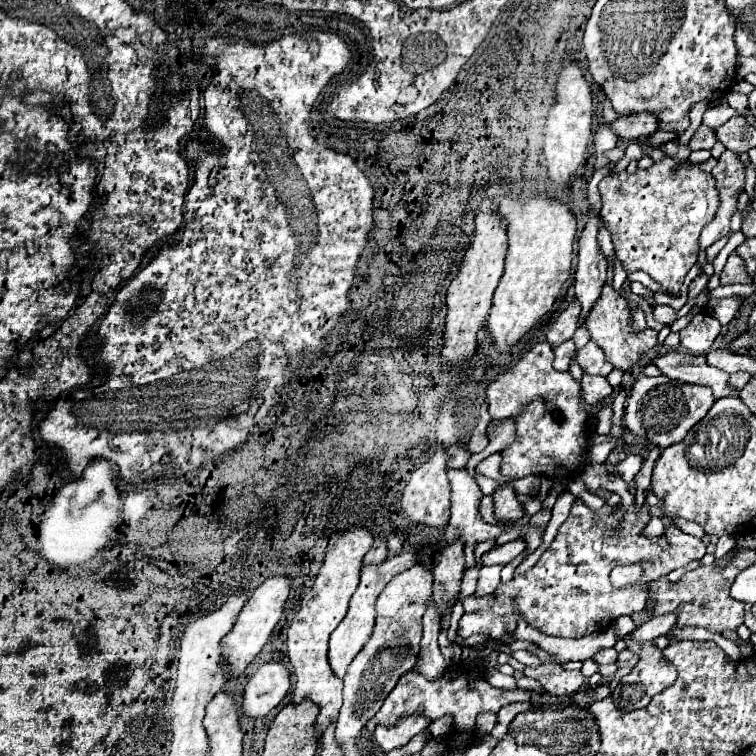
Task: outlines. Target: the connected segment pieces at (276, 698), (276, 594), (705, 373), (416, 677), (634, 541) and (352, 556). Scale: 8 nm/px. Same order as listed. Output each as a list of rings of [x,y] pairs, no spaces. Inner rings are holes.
[[[262,664],[248,680],[244,690],[242,712],[246,716],[266,716],[290,690],[290,672],[284,664]]]
[[[270,576],[266,582],[262,582],[254,594],[250,596],[250,600],[244,604],[232,632],[222,640],[222,650],[224,650],[224,656],[226,656],[226,666],[224,670],[228,670],[230,674],[238,676],[240,672],[244,672],[244,668],[256,658],[256,654],[262,650],[262,646],[268,642],[274,626],[278,624],[280,616],[282,616],[282,610],[284,610],[284,604],[286,604],[286,598],[290,594],[290,580],[288,576]]]
[[[666,352],[654,356],[650,360],[664,376],[672,380],[680,380],[686,384],[700,384],[710,386],[716,398],[724,398],[728,394],[738,394],[728,386],[728,374],[708,366],[702,354],[686,354],[686,352]]]
[[[478,666],[460,668],[460,674],[454,680],[438,678],[434,682],[428,682],[416,670],[410,670],[408,674],[404,674],[400,678],[400,682],[396,684],[396,690],[392,690],[388,694],[388,698],[384,700],[384,706],[376,712],[376,716],[368,720],[366,728],[370,732],[374,732],[374,728],[378,724],[394,726],[400,720],[400,716],[404,716],[404,714],[422,714],[422,716],[426,716],[430,720],[442,718],[444,714],[452,714],[454,716],[454,730],[466,730],[470,734],[478,712],[486,712],[486,710],[498,712],[508,702],[526,702],[528,700],[526,696],[530,696],[530,692],[526,692],[526,690],[518,690],[518,688],[514,688],[514,690],[502,690],[502,688],[490,686],[484,680],[482,670]]]
[[[644,502],[644,506],[636,506],[632,504],[630,508],[622,508],[620,504],[612,507],[604,505],[597,511],[588,510],[586,506],[574,506],[570,510],[570,516],[566,518],[566,522],[558,528],[558,534],[552,542],[552,546],[540,556],[540,560],[536,562],[536,566],[532,566],[528,572],[524,574],[516,574],[512,578],[512,582],[508,584],[500,584],[494,590],[494,604],[488,610],[478,610],[478,612],[466,612],[460,618],[460,626],[458,626],[458,636],[460,638],[470,638],[474,634],[484,634],[492,640],[500,640],[500,642],[508,642],[508,634],[512,636],[516,630],[516,624],[520,618],[524,618],[532,628],[540,630],[542,634],[548,636],[560,636],[560,638],[582,638],[586,634],[592,634],[598,628],[610,626],[616,618],[620,616],[632,616],[636,612],[644,610],[646,604],[646,596],[648,596],[648,584],[666,576],[676,568],[682,568],[686,564],[690,564],[692,560],[700,560],[706,554],[706,546],[702,544],[702,540],[690,534],[686,534],[678,530],[676,526],[666,526],[664,528],[664,536],[670,544],[668,550],[662,550],[658,544],[658,538],[648,538],[644,536],[644,528],[650,522],[650,506]],[[624,524],[634,526],[636,524],[636,532],[624,532]],[[642,562],[644,564],[644,576],[640,580],[640,592],[618,592],[618,588],[614,588],[608,580],[610,570],[616,564],[636,564]]]
[[[352,528],[342,532],[334,546],[328,548],[322,568],[314,580],[310,592],[306,592],[300,600],[300,610],[294,614],[290,628],[288,628],[288,662],[294,668],[296,688],[292,702],[300,702],[302,698],[310,698],[320,706],[320,716],[316,720],[316,736],[320,738],[324,730],[338,718],[342,706],[342,680],[330,668],[328,662],[328,638],[342,622],[348,612],[350,596],[354,594],[360,582],[360,568],[362,558],[372,546],[374,536],[368,528]]]

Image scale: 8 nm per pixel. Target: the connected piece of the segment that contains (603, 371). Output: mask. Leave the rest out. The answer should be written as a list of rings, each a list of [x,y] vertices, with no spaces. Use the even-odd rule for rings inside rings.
[[[592,340],[582,350],[576,352],[574,360],[578,362],[582,372],[586,372],[586,374],[608,376],[612,372],[612,368],[614,368],[610,362],[606,362],[604,352],[600,350],[600,346],[596,346],[596,342],[592,342]]]

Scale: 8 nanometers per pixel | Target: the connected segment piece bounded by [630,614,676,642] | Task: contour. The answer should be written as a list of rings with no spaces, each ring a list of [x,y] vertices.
[[[662,614],[662,616],[654,616],[646,624],[642,624],[630,636],[636,642],[646,642],[646,640],[654,640],[658,636],[666,636],[674,626],[676,626],[676,614]]]

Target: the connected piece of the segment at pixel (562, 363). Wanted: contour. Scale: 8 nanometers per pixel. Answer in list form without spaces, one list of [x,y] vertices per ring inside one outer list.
[[[568,340],[568,342],[564,342],[564,344],[560,344],[560,346],[556,346],[554,348],[554,368],[556,370],[568,370],[568,366],[570,366],[570,360],[574,356],[574,350],[576,350],[576,346],[574,346],[573,340]]]

